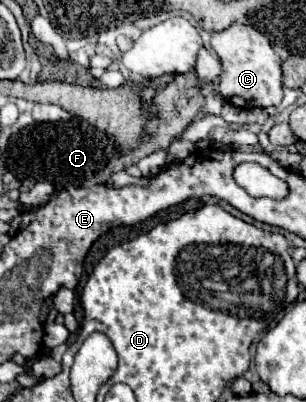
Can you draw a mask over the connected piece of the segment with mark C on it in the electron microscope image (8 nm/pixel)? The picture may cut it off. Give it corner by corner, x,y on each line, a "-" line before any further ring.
232,24
222,32
212,34
212,48
222,60
224,74
220,92
228,102
240,108
268,108
278,106
282,100
282,70
280,56
274,52
266,36
256,28
244,24

